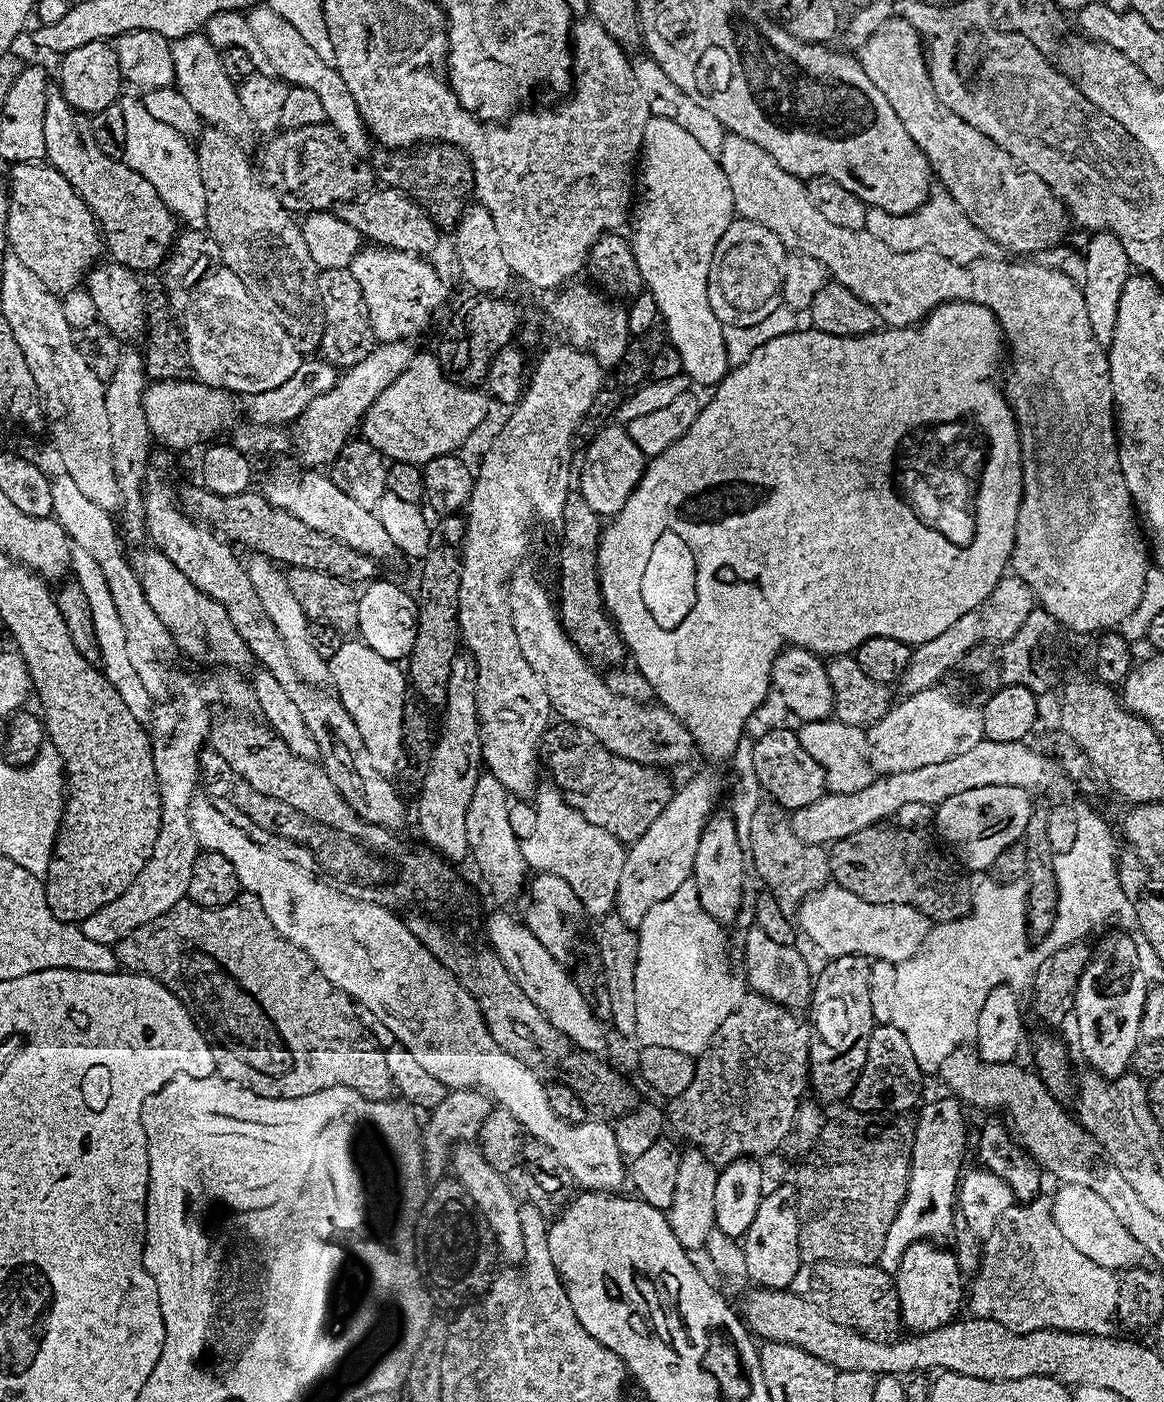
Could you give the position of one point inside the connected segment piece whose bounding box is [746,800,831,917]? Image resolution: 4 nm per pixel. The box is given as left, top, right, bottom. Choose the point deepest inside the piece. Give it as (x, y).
(791, 869)

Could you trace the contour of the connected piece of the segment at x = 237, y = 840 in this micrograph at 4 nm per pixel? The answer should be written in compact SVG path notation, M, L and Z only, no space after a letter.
M197 795L195 799L193 799L188 813L190 814L190 826L196 835L197 845L199 845L201 849L209 852L217 852L218 854L223 854L225 858L230 858L230 862L234 865L234 870L240 879L241 889L256 895L258 902L262 902L262 906L270 918L270 922L274 922L276 929L279 930L287 940L294 942L302 950L306 950L310 959L312 959L318 966L318 970L322 970L322 974L326 974L326 978L330 978L330 982L334 982L334 986L338 986L344 993L352 997L353 1001L355 1001L361 1009L369 1008L369 1010L372 1011L373 1014L376 1015L398 1039L400 1039L397 1040L399 1047L410 1050L410 1054L414 1054L414 1059L417 1060L427 1072L434 1074L434 1078L438 1078L438 1082L442 1082L445 1089L455 1090L458 1088L475 1088L483 1092L489 1099L492 1099L499 1107L510 1111L515 1120L520 1124L521 1129L529 1137L538 1139L540 1142L546 1144L546 1146L550 1146L551 1150L556 1153L557 1157L559 1157L562 1166L566 1168L567 1172L570 1174L571 1179L576 1184L577 1182L580 1184L579 1187L582 1187L587 1191L607 1192L616 1192L621 1189L619 1187L623 1182L624 1184L626 1182L626 1162L622 1152L618 1148L618 1144L616 1144L613 1127L607 1121L598 1118L590 1118L582 1123L576 1124L568 1123L564 1119L560 1119L558 1115L555 1114L554 1110L552 1110L552 1106L550 1106L548 1096L546 1095L545 1081L537 1075L536 1072L530 1070L524 1062L518 1061L518 1058L512 1054L507 1054L506 1050L504 1050L502 1046L499 1046L498 1042L494 1042L494 1038L488 1032L488 1027L484 1021L484 1015L480 1012L480 1007L478 1006L476 999L473 998L462 985L460 985L460 981L457 980L448 969L443 968L443 966L434 959L430 954L430 950L426 950L426 946L422 946L418 942L418 938L414 938L414 934L408 929L407 923L405 923L403 919L399 920L394 914L395 911L386 910L383 905L377 902L358 900L355 896L345 896L339 888L333 888L331 884L326 884L322 880L317 880L315 876L311 876L309 872L302 870L294 862L282 858L278 853L272 852L268 848L263 848L261 844L254 843L246 833L242 830L238 830L238 826L234 826L230 822L230 818L226 818L226 814L222 814L215 808L207 795Z

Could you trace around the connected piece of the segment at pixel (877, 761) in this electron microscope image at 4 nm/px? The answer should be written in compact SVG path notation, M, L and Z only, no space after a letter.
M933 686L913 692L903 697L901 704L893 703L887 714L866 732L866 755L871 764L873 773L887 774L898 771L915 770L930 763L944 762L955 758L958 754L965 754L966 750L973 749L980 740L984 739L980 708L971 708L960 700L955 700L948 692L943 692L943 687Z

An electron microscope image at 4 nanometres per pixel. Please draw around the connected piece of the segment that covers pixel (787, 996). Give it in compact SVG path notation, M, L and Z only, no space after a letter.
M755 926L744 936L744 970L746 984L753 993L764 996L784 1008L801 1010L808 1008L814 987L813 973L808 973L808 964L799 952L799 947L774 942L766 933Z

